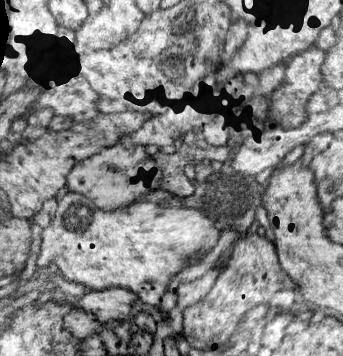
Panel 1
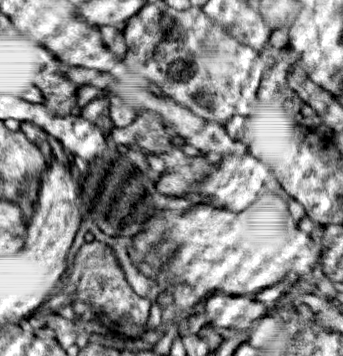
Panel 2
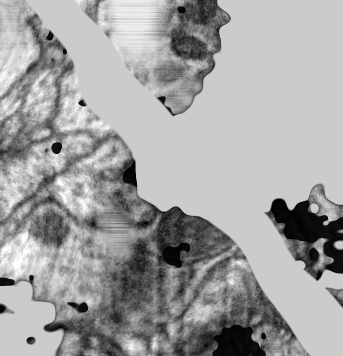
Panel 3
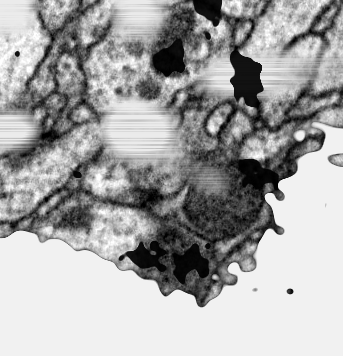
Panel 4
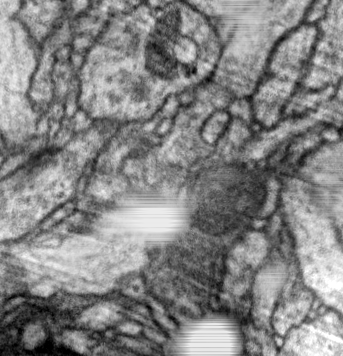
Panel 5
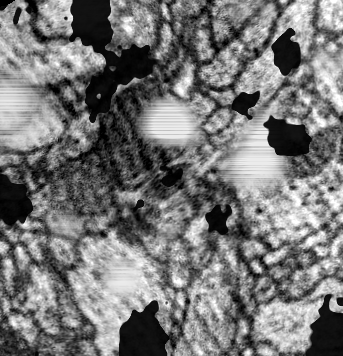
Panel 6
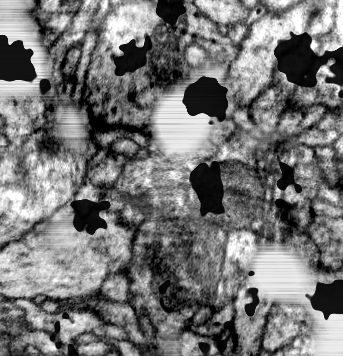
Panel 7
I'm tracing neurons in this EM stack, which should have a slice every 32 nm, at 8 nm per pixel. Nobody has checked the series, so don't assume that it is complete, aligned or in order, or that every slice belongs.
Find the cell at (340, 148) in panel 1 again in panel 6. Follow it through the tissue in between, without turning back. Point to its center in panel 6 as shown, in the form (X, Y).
(138, 25)

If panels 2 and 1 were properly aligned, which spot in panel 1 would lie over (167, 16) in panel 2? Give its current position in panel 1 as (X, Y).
(186, 7)

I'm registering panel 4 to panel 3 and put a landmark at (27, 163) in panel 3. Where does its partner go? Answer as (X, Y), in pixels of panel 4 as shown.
(65, 149)

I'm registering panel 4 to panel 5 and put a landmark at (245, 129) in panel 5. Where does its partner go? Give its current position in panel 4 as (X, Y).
(247, 124)

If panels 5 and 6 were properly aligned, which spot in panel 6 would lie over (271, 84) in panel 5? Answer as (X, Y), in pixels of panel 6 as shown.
(233, 63)

